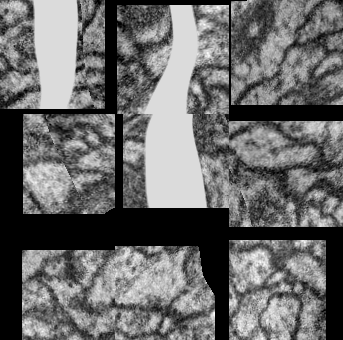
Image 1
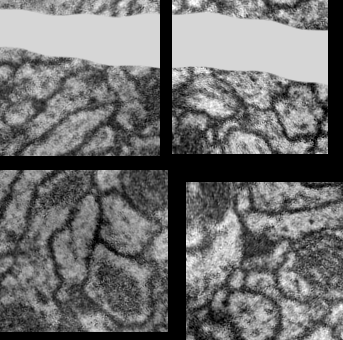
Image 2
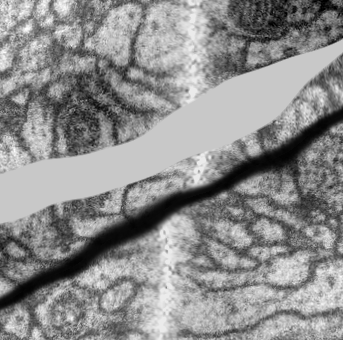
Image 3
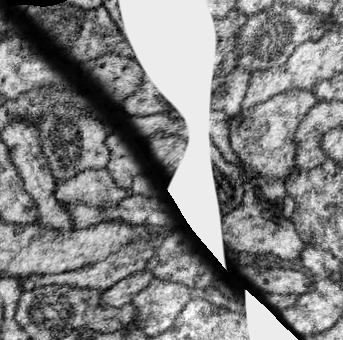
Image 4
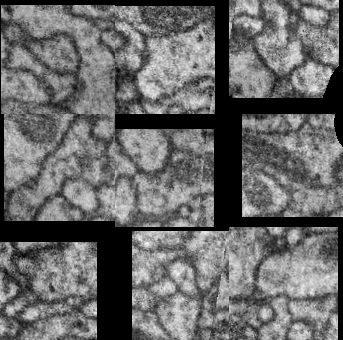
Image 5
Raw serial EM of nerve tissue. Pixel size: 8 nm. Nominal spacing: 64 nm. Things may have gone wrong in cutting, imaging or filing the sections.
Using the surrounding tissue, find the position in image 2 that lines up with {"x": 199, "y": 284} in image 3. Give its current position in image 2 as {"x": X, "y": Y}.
{"x": 85, "y": 3}

